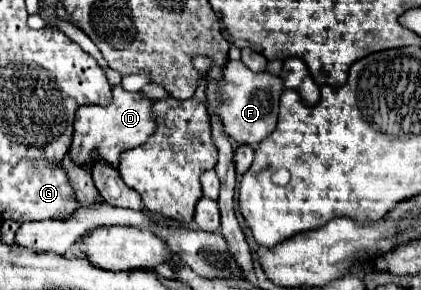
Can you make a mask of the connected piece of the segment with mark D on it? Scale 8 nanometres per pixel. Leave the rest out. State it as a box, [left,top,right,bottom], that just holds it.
[71,85,157,167]

